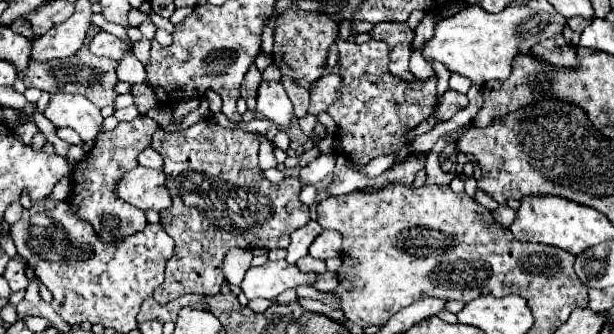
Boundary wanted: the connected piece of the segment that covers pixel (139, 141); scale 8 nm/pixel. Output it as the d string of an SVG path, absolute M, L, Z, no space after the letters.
M146 115L136 117L132 123L118 123L116 129L100 133L94 149L90 153L86 153L86 157L78 163L76 171L72 173L74 189L72 189L70 199L74 205L78 205L80 215L84 219L88 219L94 225L94 229L100 233L100 237L106 241L118 239L118 237L128 237L128 235L144 229L144 225L146 225L144 211L134 205L128 205L126 201L120 201L114 195L114 187L116 187L116 181L120 181L120 177L128 169L134 169L138 165L136 157L142 149L150 147L150 139L156 129L158 129L156 121L152 121Z

